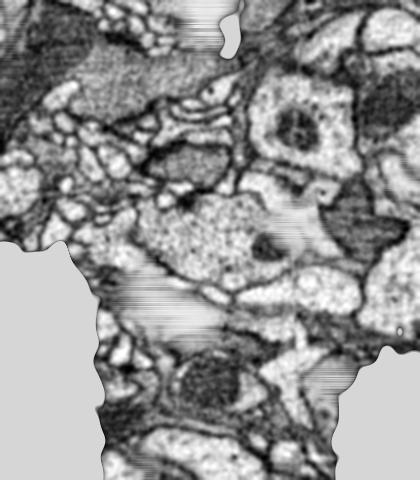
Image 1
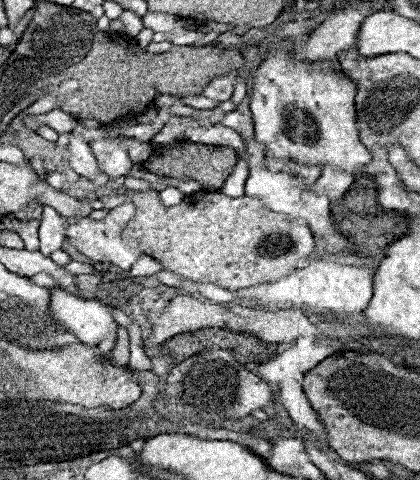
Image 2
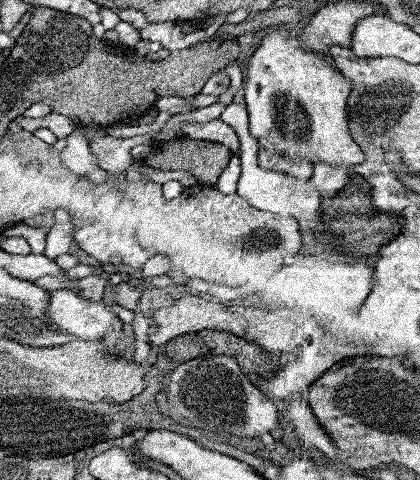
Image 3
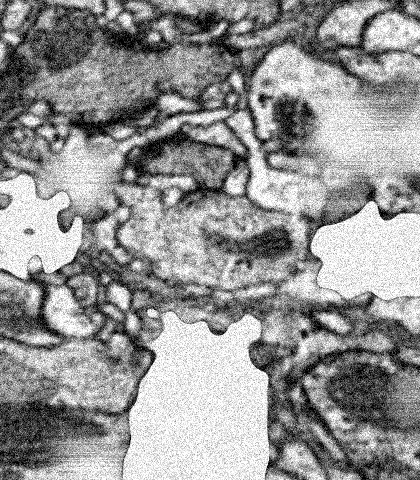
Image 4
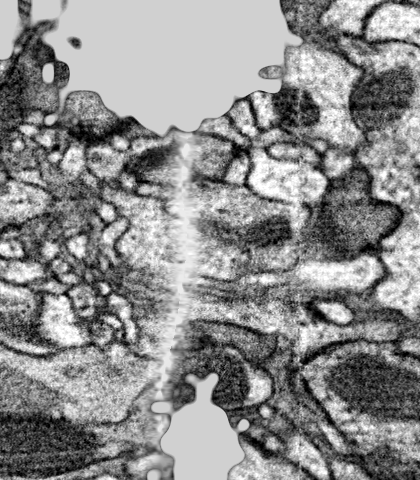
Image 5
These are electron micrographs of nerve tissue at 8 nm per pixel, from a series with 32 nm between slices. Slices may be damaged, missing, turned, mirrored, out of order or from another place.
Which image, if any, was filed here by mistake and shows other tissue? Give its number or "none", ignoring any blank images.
none

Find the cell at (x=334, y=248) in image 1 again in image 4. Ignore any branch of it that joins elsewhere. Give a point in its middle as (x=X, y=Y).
(x=288, y=192)

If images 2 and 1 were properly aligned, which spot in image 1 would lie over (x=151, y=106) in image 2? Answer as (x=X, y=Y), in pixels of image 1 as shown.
(x=150, y=109)

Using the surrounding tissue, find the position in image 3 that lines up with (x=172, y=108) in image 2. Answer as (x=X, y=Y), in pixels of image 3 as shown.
(x=172, y=109)

